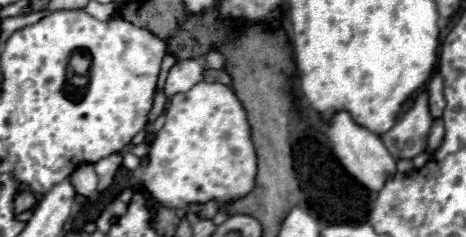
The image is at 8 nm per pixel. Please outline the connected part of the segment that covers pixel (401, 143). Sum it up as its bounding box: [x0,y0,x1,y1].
[382,91,434,159]

